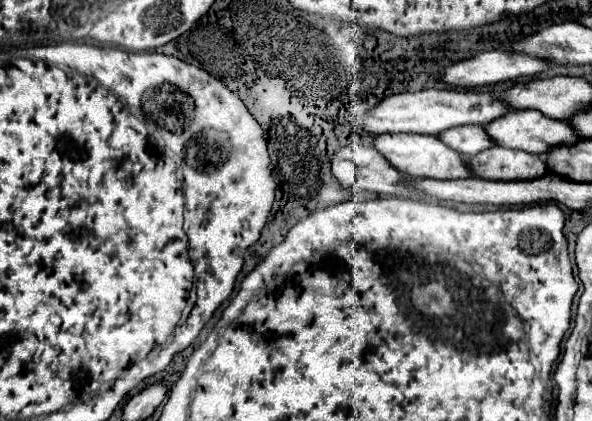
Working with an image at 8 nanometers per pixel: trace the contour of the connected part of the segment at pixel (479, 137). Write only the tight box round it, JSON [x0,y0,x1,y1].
[437,126,493,156]

